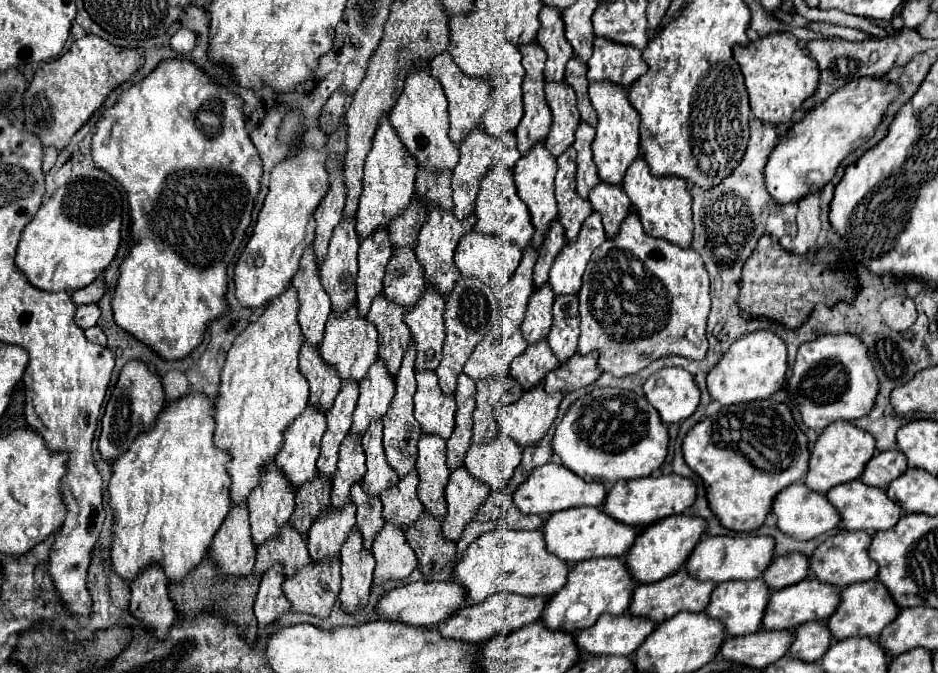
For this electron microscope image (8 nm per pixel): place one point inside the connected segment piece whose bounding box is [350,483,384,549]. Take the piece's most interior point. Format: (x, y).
(369, 519)

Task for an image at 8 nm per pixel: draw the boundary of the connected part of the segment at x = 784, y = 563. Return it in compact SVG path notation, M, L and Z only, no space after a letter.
M792 553L772 559L762 579L770 591L780 591L802 581L808 575L808 559L802 553Z

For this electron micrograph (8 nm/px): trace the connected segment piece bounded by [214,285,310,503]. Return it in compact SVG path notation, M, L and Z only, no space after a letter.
M288 285L272 299L264 313L252 321L232 343L216 401L216 433L214 443L232 453L228 465L232 487L232 503L246 501L264 463L272 461L280 449L282 433L308 405L308 379L300 373L298 351L302 331L298 323L298 293Z

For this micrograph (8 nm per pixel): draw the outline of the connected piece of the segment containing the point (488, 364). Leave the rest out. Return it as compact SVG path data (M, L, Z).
M498 305L498 323L476 345L474 353L464 365L464 373L474 381L482 381L486 377L496 377L496 375L510 375L512 359L524 353L524 349L528 347L520 331L521 324L522 321L516 325L508 317L500 315L500 305Z

